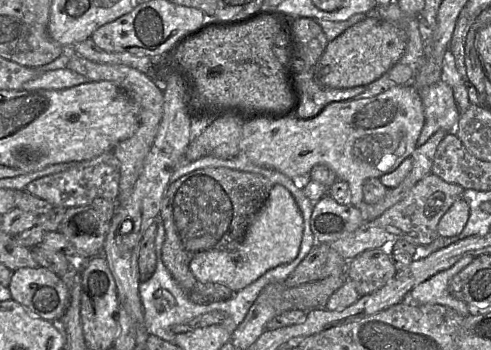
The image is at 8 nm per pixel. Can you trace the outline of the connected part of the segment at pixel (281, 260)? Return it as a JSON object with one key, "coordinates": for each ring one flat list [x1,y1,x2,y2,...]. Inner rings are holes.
{"coordinates":[[275,184,270,190,267,201,254,217,242,245,235,252,216,252,206,257,208,261,206,258,200,259,200,279,224,282,227,287,237,292,257,280,268,270,292,262,299,253,302,234,303,219,293,196,285,187]]}

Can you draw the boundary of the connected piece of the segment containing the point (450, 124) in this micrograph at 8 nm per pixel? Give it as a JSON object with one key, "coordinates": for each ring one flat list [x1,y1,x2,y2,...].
{"coordinates":[[443,80,420,91,424,109,424,124,416,146,422,146,439,130,454,132,459,112,452,88]]}

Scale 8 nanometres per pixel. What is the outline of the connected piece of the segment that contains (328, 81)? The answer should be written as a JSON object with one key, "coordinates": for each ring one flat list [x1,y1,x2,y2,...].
{"coordinates":[[367,17,328,43,315,67,315,80,331,89,368,85,384,75,402,57,406,44,406,34,400,27,380,18]]}

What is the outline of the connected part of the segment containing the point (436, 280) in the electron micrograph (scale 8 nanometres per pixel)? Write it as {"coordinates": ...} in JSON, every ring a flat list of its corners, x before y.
{"coordinates":[[465,256,450,268,436,273,405,294,401,303,411,306,418,304,438,304,449,307,465,317,472,316,467,304,451,296,448,291,448,284,473,259,474,257,472,256]]}

